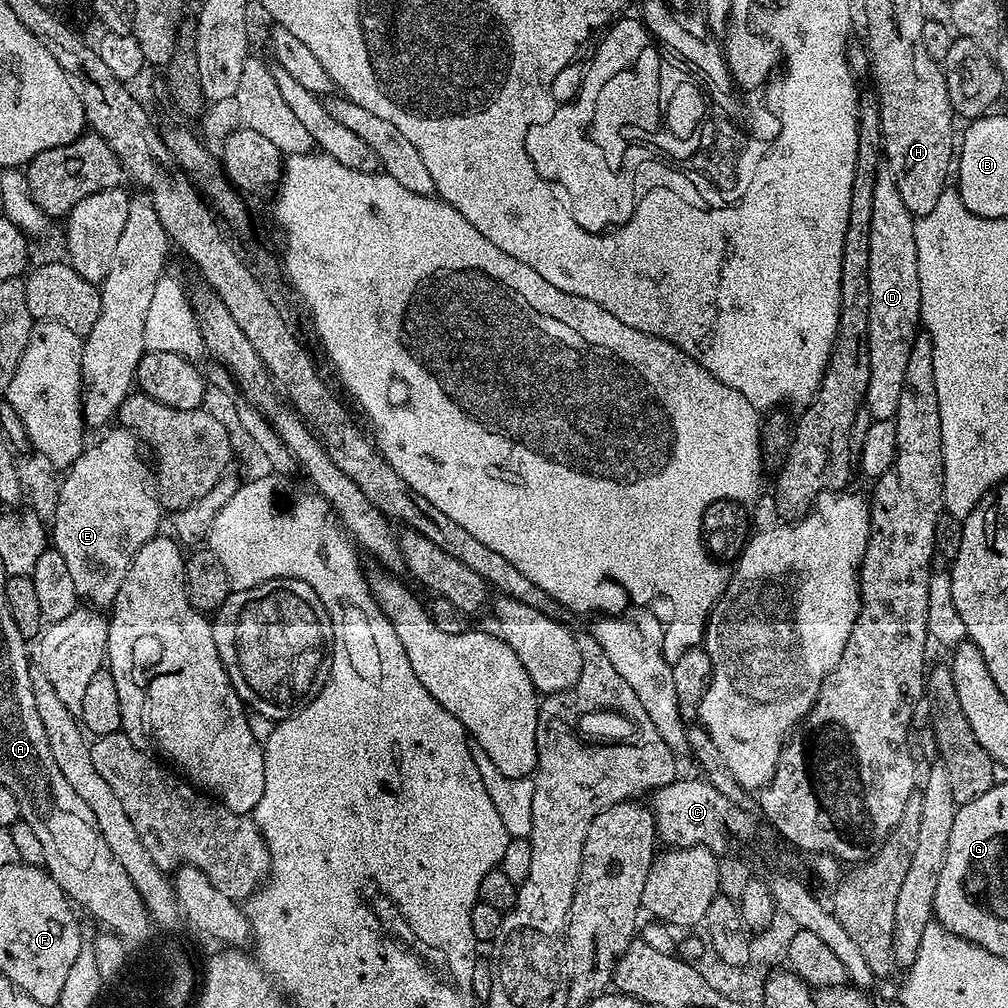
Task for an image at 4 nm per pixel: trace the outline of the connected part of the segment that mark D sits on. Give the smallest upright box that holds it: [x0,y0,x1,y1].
[863,167,921,420]

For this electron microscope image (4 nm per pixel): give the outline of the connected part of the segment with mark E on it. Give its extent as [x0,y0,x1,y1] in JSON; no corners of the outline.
[50,426,162,610]

